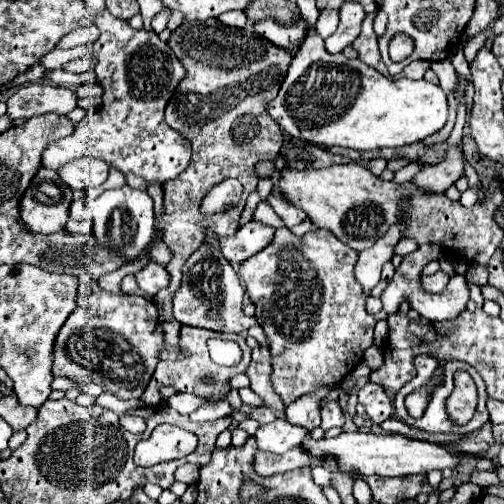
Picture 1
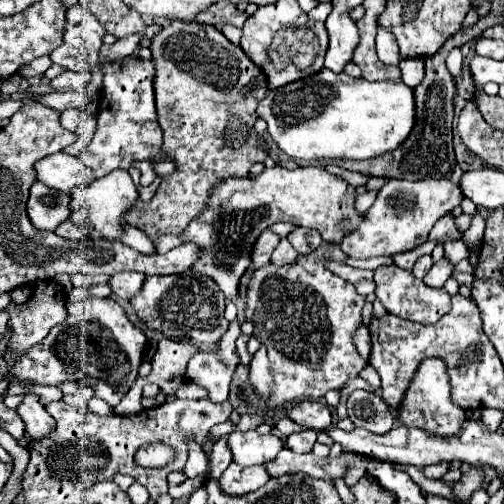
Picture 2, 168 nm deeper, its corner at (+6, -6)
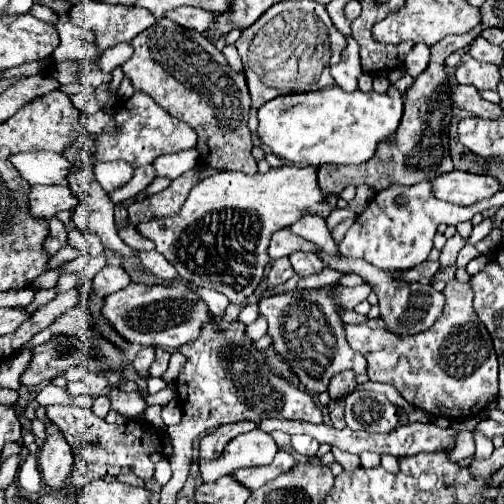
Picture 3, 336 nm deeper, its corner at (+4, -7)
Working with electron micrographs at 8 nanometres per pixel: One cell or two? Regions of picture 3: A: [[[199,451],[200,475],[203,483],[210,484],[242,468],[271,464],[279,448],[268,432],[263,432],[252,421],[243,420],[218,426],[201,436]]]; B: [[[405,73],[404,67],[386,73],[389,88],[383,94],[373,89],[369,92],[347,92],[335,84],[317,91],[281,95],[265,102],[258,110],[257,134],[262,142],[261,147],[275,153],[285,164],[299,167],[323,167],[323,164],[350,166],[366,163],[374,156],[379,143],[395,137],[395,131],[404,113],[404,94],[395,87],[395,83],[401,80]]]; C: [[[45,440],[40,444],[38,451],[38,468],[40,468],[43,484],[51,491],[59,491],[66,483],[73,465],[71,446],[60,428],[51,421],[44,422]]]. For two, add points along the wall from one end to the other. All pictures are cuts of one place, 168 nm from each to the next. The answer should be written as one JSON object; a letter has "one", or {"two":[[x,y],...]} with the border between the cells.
{"A":{"two":[[254,425],[249,431],[234,437],[216,458],[209,460],[199,459]]},"B":"one","C":"one"}

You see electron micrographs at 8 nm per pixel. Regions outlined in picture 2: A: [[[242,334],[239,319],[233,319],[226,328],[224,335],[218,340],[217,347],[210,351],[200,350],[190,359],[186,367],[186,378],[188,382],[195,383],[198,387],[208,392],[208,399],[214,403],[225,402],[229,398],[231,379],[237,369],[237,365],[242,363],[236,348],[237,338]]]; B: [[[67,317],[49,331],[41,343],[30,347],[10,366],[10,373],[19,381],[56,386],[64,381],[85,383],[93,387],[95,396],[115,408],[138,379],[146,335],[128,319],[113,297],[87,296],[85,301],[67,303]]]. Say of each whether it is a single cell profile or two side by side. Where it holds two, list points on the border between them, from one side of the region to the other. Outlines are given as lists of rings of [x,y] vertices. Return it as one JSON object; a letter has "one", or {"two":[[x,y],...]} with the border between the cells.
{"A":"one","B":"one"}

